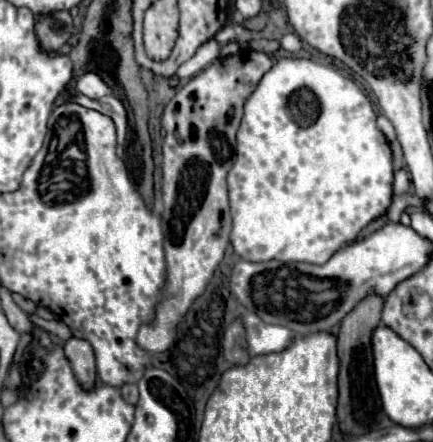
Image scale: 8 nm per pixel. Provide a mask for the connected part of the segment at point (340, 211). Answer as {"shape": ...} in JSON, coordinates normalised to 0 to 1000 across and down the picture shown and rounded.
{"shape":[[[649,131],[640,145],[607,172],[594,204],[566,235],[566,262],[557,290],[547,299],[547,362],[524,398],[529,421],[529,462],[538,489],[538,520],[533,543],[543,570],[575,593],[714,593],[714,597],[751,597],[783,561],[815,548],[829,525],[866,493],[885,489],[908,448],[908,371],[903,371],[903,330],[885,299],[871,290],[871,262],[857,244],[848,217],[824,199],[824,190],[760,149],[732,145],[709,131]]]}

